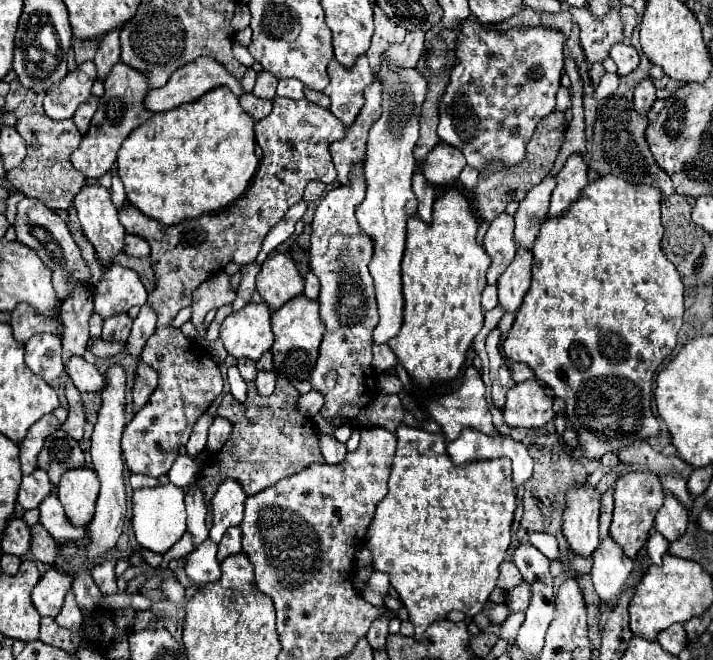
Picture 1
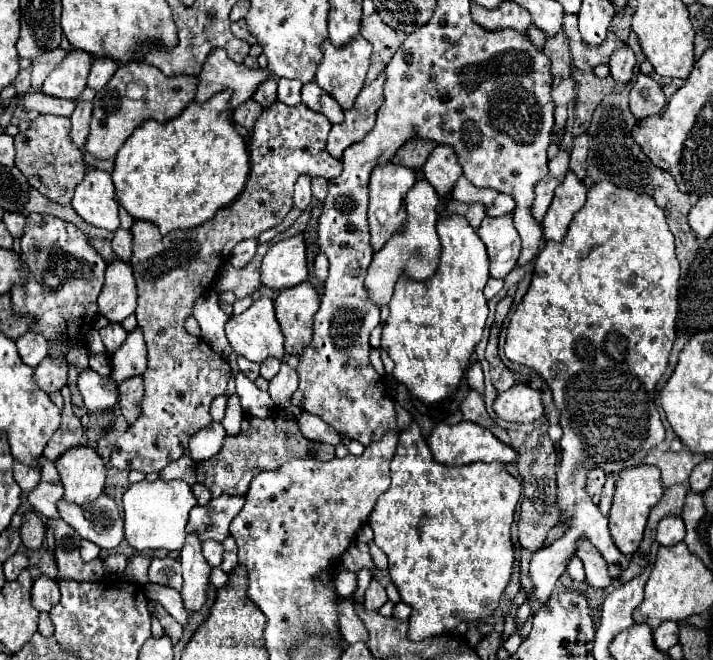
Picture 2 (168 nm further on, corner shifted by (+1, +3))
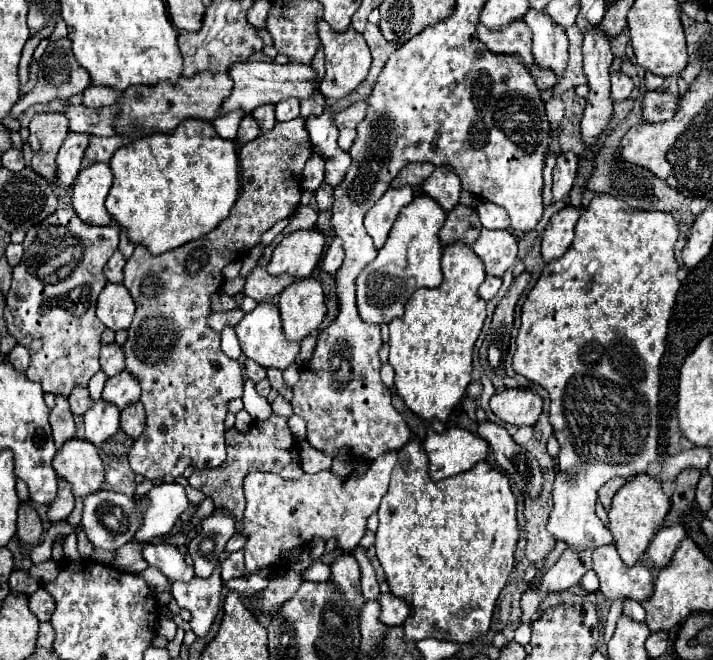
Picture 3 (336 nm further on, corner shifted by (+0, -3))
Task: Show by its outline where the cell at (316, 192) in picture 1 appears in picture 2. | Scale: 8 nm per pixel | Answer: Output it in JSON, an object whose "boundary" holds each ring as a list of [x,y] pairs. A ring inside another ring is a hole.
{"boundary":[[[313,178],[311,180],[311,190],[313,190],[313,198],[319,198],[323,200],[325,194],[327,194],[327,180],[325,178]]]}

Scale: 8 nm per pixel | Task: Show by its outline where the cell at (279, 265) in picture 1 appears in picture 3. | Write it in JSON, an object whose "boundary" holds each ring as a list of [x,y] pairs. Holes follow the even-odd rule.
{"boundary":[[[316,228],[292,232],[274,248],[268,272],[274,276],[290,274],[294,278],[308,278],[324,252],[324,244],[324,234]]]}

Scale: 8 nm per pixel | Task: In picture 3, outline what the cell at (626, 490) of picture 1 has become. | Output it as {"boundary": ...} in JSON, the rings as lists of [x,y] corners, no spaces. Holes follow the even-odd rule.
{"boundary":[[[640,474],[636,478],[630,478],[616,492],[616,496],[612,498],[612,506],[608,510],[608,518],[610,518],[608,528],[614,536],[616,550],[618,550],[620,558],[624,560],[624,564],[634,566],[640,560],[640,556],[646,552],[652,536],[662,526],[668,510],[670,510],[670,498],[664,494],[660,480],[656,480],[648,474]]]}

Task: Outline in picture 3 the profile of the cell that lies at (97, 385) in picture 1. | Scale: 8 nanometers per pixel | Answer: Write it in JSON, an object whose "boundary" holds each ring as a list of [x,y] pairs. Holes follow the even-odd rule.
{"boundary":[[[98,400],[86,412],[84,426],[86,426],[86,440],[92,442],[94,446],[102,446],[120,428],[120,410],[114,404]]]}

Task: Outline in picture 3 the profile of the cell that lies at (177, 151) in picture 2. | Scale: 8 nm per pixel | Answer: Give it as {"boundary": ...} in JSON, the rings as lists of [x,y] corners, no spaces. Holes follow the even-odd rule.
{"boundary":[[[184,120],[172,132],[154,132],[144,140],[136,140],[136,144],[120,146],[110,160],[110,168],[114,184],[106,198],[106,210],[112,220],[126,230],[126,236],[134,246],[142,244],[152,254],[174,250],[212,232],[224,218],[228,218],[230,208],[240,194],[236,146],[232,140],[220,138],[212,122],[204,120]]]}

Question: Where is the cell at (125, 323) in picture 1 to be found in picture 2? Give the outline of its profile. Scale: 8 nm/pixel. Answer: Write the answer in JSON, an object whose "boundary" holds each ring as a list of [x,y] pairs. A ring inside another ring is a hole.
{"boundary":[[[111,322],[111,324],[107,324],[105,328],[101,328],[99,334],[101,334],[101,340],[103,340],[103,344],[107,346],[107,352],[109,352],[109,354],[113,354],[113,352],[123,344],[123,340],[125,340],[125,336],[127,336],[125,328],[123,328],[121,324],[117,324],[117,322]]]}

